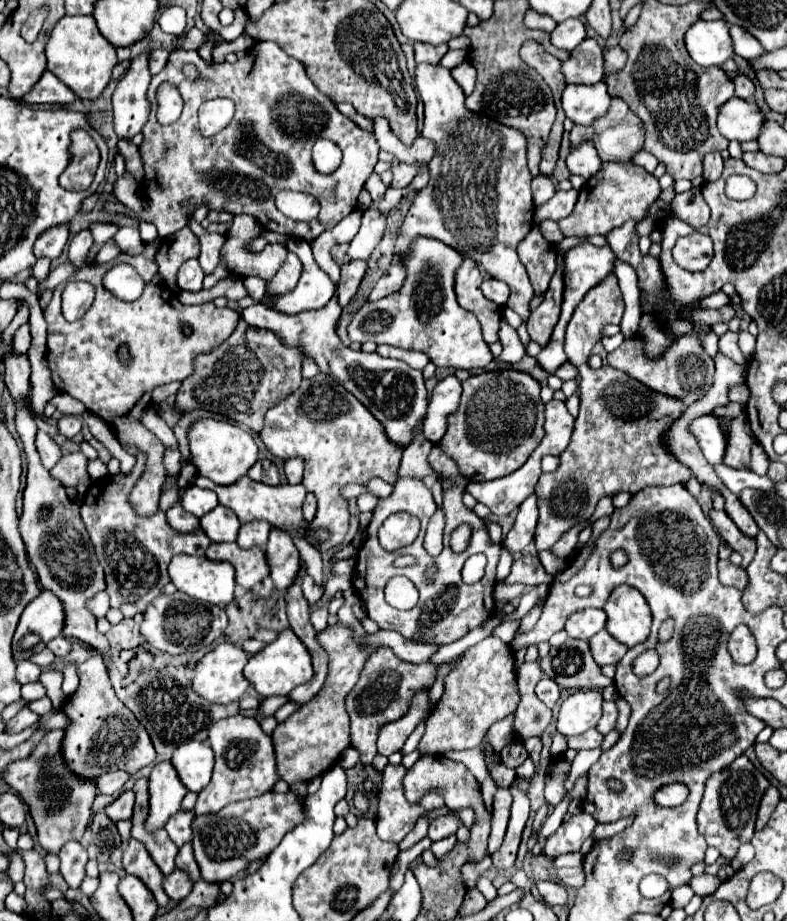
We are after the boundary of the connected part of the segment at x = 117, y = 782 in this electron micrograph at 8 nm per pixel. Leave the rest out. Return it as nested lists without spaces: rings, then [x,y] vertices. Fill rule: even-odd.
[[[112,771],[112,773],[108,773],[108,775],[102,775],[102,777],[98,779],[98,783],[96,783],[98,793],[100,793],[100,795],[114,795],[114,793],[118,793],[118,791],[124,787],[124,783],[126,783],[128,779],[130,779],[130,777],[126,775],[126,771]]]

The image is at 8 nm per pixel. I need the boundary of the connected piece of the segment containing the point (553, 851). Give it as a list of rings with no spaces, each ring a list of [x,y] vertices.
[[[582,811],[582,815],[572,817],[562,827],[558,827],[558,831],[554,835],[548,837],[546,847],[544,847],[546,857],[552,861],[564,853],[578,853],[580,845],[592,835],[596,825],[598,825],[598,821],[584,811]]]

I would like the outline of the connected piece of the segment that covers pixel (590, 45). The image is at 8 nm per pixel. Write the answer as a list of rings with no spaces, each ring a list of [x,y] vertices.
[[[584,39],[580,47],[576,47],[568,61],[562,63],[562,71],[566,83],[574,85],[592,85],[604,79],[604,59],[602,47],[594,39]]]

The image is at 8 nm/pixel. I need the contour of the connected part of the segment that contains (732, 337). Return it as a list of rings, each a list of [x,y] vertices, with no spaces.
[[[726,331],[720,341],[718,341],[718,351],[722,355],[726,355],[728,359],[732,361],[746,361],[740,347],[738,347],[738,333],[732,333],[732,331]]]

